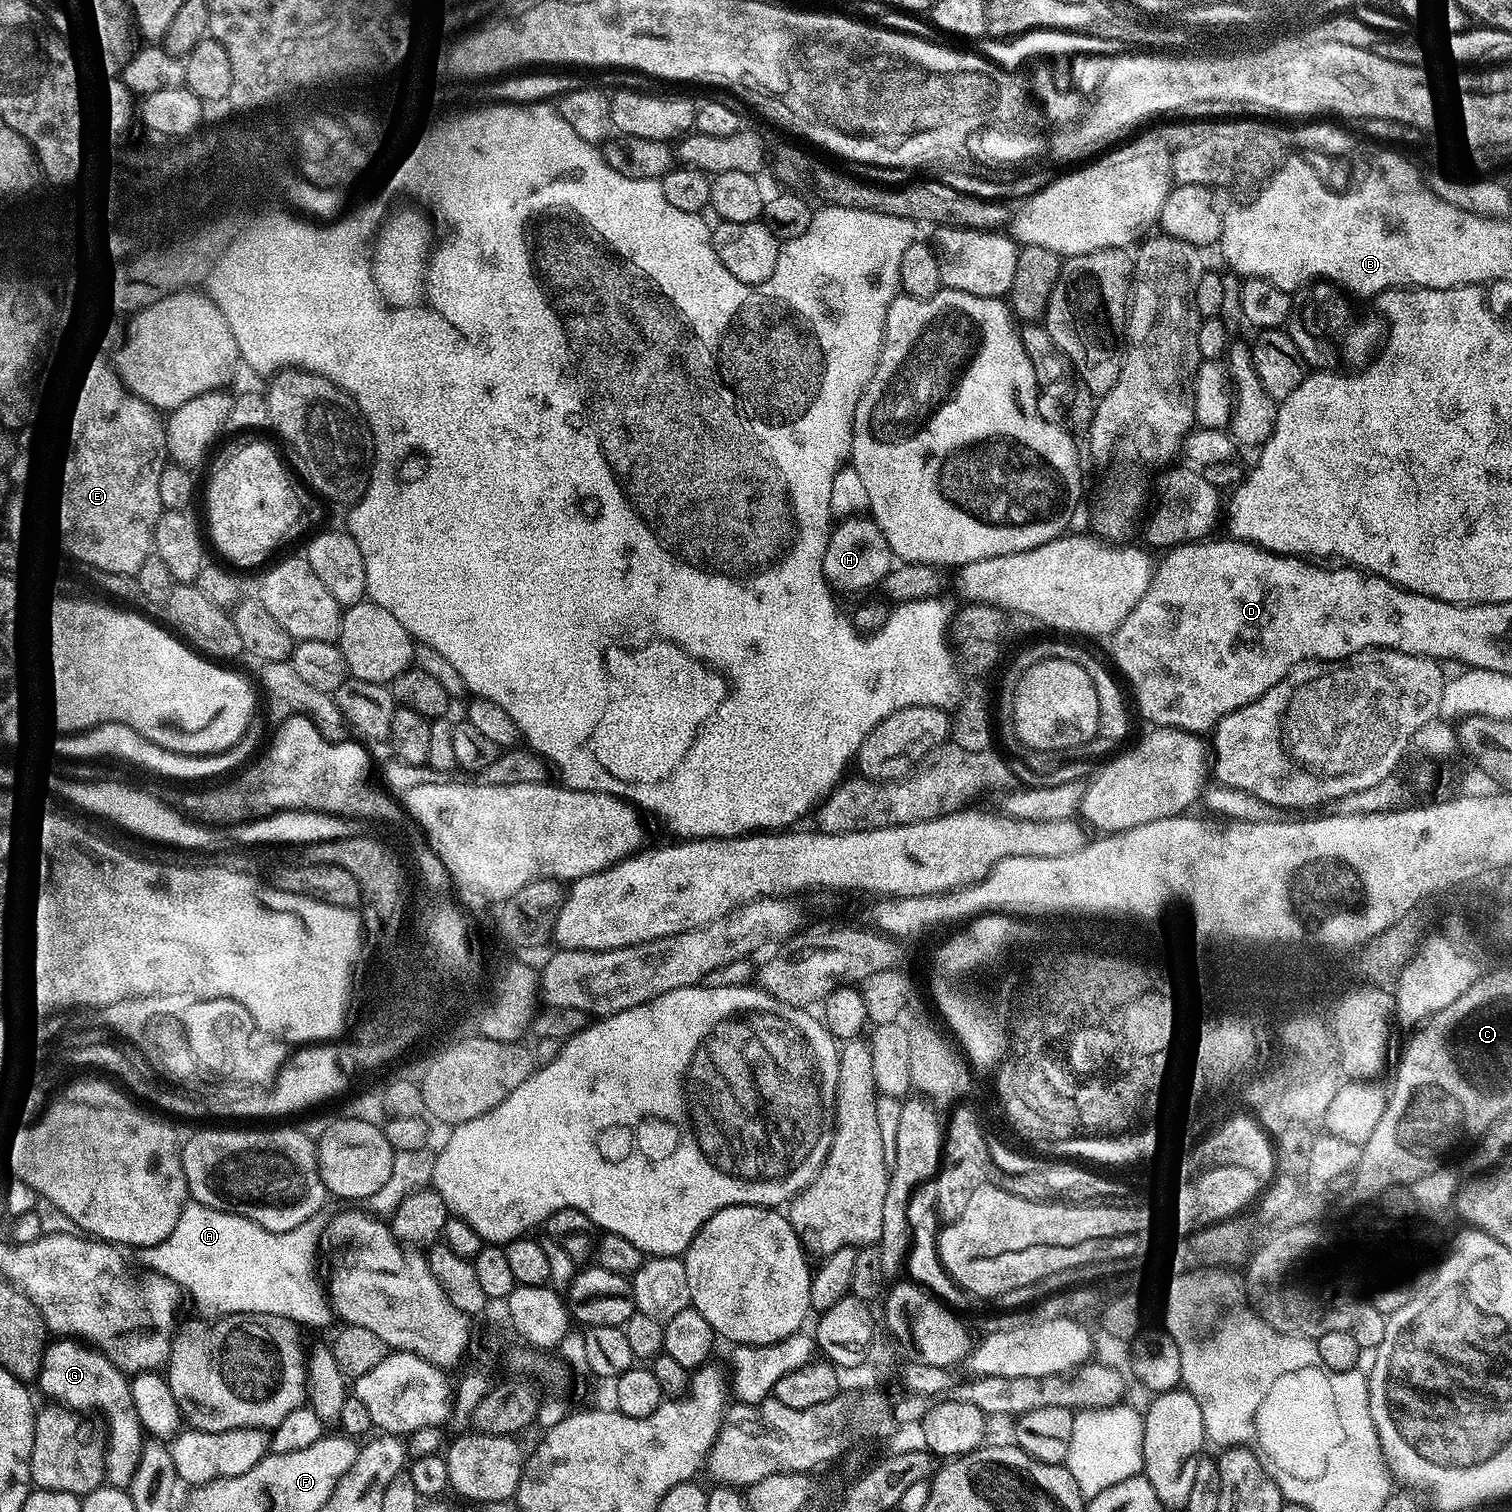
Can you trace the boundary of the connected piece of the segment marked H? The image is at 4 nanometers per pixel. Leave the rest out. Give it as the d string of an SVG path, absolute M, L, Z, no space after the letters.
M867 515L851 516L837 524L840 525L831 529L822 562L824 578L828 581L829 588L837 593L875 589L894 567L890 542L886 542L882 530L878 530L876 521Z

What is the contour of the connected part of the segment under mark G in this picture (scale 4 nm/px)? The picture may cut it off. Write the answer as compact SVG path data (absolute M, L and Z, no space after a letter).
M56 1338L44 1350L38 1385L56 1402L63 1402L73 1410L88 1414L93 1408L108 1419L112 1428L120 1428L109 1437L106 1444L104 1478L116 1488L128 1488L138 1470L140 1451L146 1443L140 1427L138 1410L134 1410L134 1398L129 1377L110 1362L96 1348L75 1338Z

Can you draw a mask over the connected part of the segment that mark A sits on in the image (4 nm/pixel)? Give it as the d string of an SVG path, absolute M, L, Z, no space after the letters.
M189 1202L185 1204L170 1238L141 1249L139 1256L143 1267L170 1278L187 1295L189 1292L201 1317L241 1316L253 1312L281 1316L305 1329L324 1328L334 1320L334 1313L325 1281L316 1273L316 1255L322 1252L322 1224L320 1226L318 1221L316 1218L307 1220L289 1232L271 1232L237 1212L223 1212L205 1204Z

